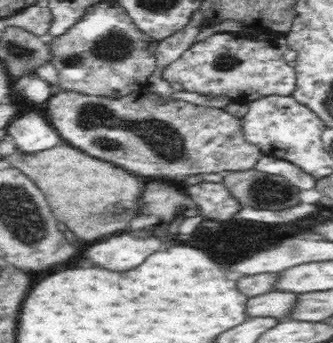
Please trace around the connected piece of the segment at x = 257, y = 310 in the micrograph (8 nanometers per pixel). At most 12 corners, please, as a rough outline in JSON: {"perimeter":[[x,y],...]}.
{"perimeter":[[292,293],[250,298],[248,318],[282,318],[294,304]]}

